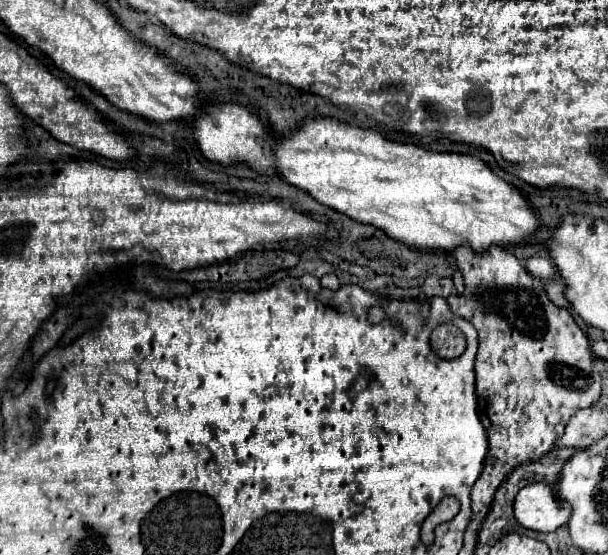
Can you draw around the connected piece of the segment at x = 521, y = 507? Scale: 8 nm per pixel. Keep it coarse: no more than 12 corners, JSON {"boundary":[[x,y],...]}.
{"boundary":[[553,484],[525,486],[515,498],[515,520],[553,532],[571,518]]}

